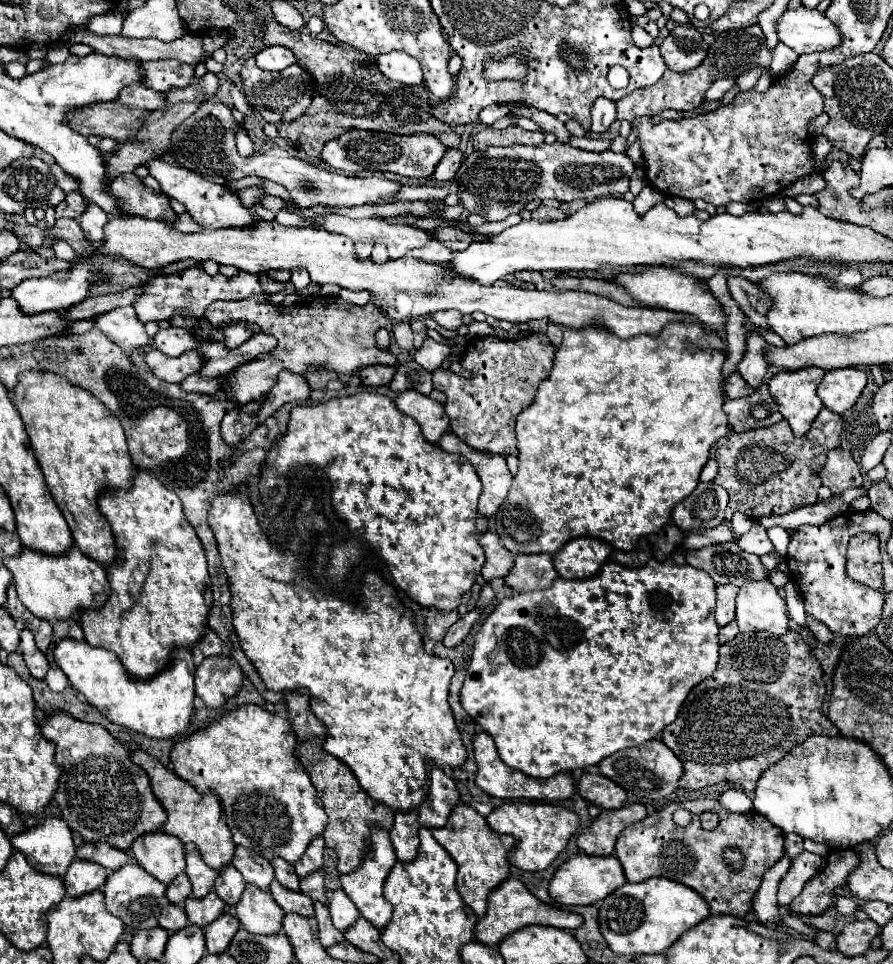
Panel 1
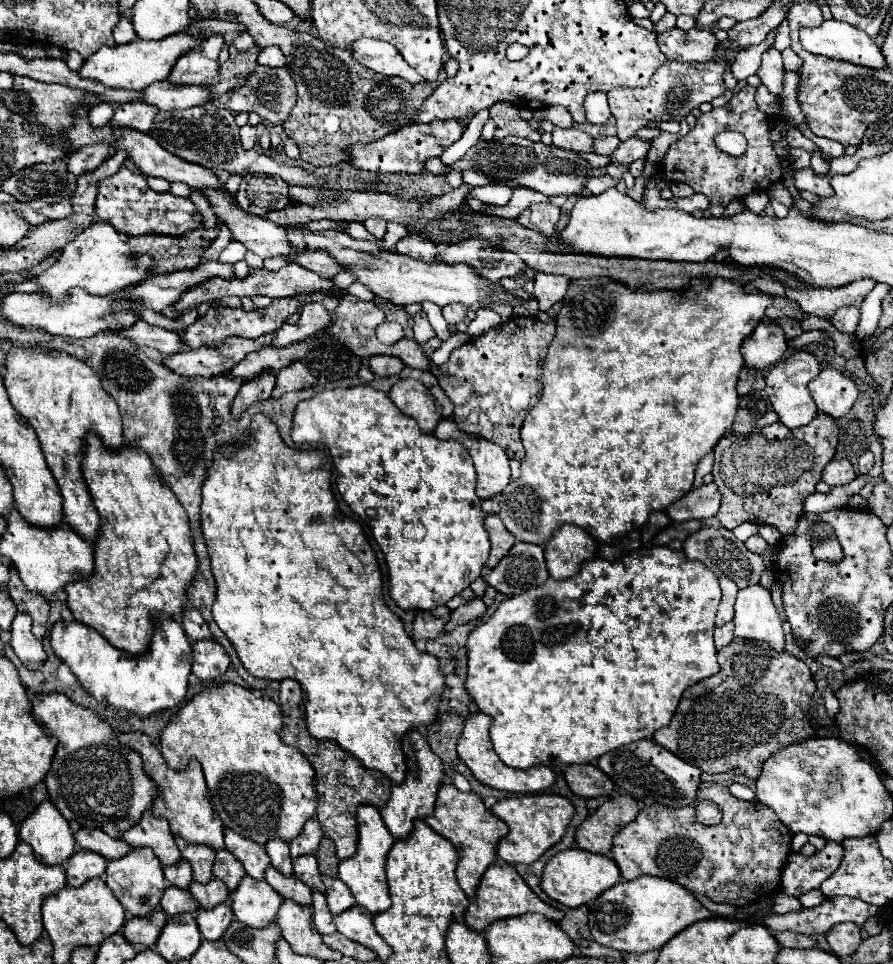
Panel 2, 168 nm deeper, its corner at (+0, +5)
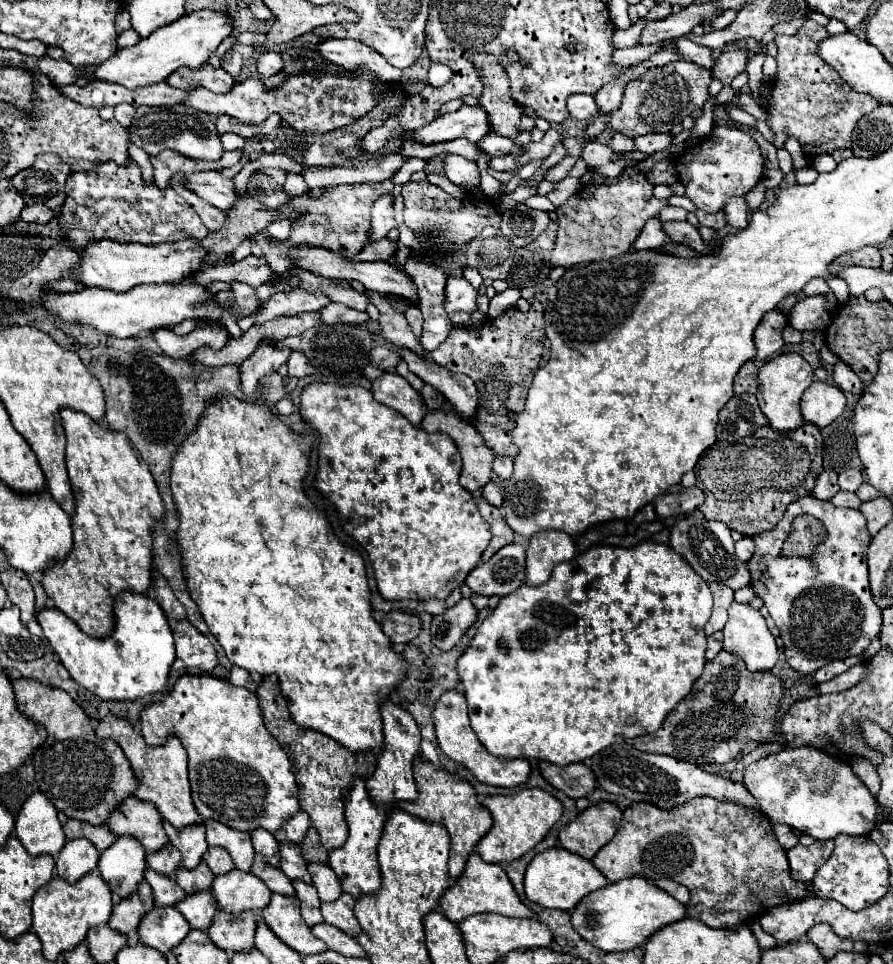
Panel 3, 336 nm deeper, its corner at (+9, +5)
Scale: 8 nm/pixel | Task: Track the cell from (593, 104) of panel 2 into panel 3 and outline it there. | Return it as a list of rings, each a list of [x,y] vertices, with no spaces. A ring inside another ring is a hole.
[[[572,94],[568,98],[568,112],[576,120],[592,120],[598,114],[594,96],[590,94]]]

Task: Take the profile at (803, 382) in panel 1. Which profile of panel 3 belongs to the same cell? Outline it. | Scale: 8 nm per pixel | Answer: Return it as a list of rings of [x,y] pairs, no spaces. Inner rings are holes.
[[[796,352],[778,354],[760,368],[758,380],[760,380],[758,404],[760,404],[760,410],[764,412],[764,416],[768,418],[770,426],[774,430],[782,430],[782,432],[802,426],[804,420],[800,414],[800,398],[802,398],[804,390],[814,382],[814,372],[812,372],[810,364]]]

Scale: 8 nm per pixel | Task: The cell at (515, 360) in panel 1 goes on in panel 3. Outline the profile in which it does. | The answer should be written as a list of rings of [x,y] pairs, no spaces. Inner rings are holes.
[[[534,300],[528,312],[510,308],[498,318],[486,318],[482,326],[474,330],[452,328],[448,338],[430,352],[430,358],[450,372],[460,372],[474,380],[480,398],[472,424],[496,456],[514,458],[518,448],[512,442],[512,430],[518,414],[524,410],[530,378],[550,360],[550,342],[544,332],[544,306]]]

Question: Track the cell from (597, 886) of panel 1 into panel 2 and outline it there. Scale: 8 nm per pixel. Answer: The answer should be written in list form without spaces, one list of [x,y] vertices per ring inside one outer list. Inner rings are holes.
[[[569,848],[555,854],[549,860],[549,864],[543,870],[541,888],[547,892],[549,898],[561,902],[563,906],[577,908],[595,900],[599,894],[603,894],[607,888],[611,888],[617,882],[621,882],[621,872],[613,858],[603,854],[593,854],[581,848]]]

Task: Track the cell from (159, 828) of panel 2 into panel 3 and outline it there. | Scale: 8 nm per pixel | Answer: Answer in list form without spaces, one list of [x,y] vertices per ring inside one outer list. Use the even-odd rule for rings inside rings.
[[[136,796],[124,798],[120,806],[108,816],[106,824],[116,836],[132,834],[148,854],[168,844],[168,836],[162,828],[162,818],[156,806],[152,802],[138,800]]]

